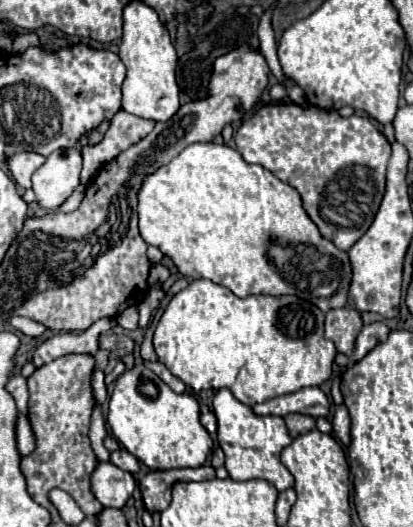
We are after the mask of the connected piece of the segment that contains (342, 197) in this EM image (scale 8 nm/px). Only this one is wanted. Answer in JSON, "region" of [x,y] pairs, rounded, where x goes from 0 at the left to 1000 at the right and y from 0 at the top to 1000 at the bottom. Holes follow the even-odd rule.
{"region":[[[646,195],[584,233],[579,249],[569,252],[569,271],[574,287],[588,294],[598,309],[637,313],[642,321],[666,328],[680,343],[700,347],[724,362],[743,408],[772,431],[777,446],[806,457],[821,472],[840,476],[903,423],[923,378],[932,370],[932,321],[937,302],[947,294],[947,275],[889,222],[850,218],[835,226],[806,207],[772,207],[772,203],[734,207],[714,195]],[[792,362],[811,366],[806,370],[811,397],[801,397],[797,385],[792,389],[782,385]]]}

